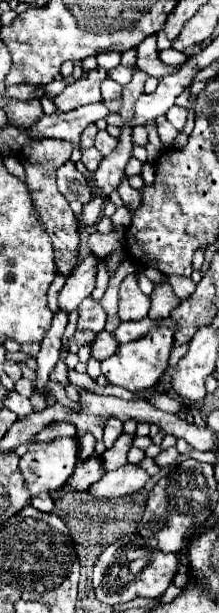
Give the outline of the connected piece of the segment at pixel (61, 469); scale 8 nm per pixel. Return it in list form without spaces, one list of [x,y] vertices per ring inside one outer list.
[[[53,439],[47,443],[39,443],[39,441],[29,443],[27,453],[21,457],[21,473],[25,477],[25,483],[31,495],[59,491],[75,471],[79,451],[81,451],[81,445],[77,439]]]

